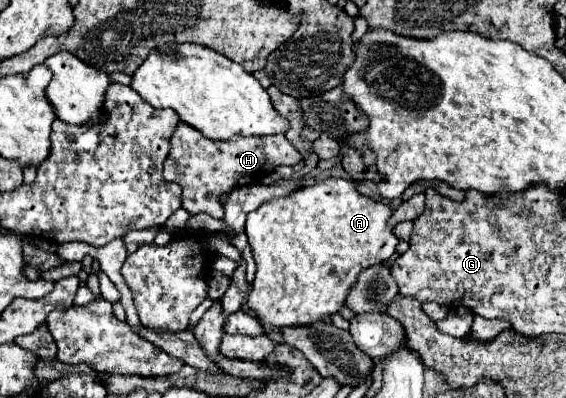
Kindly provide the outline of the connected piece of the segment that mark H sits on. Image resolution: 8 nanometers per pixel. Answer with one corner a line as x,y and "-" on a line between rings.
179,122
173,138
171,150
165,160
163,178
169,182
177,182
183,188
183,208
191,214
205,212
213,218
223,218
223,210
219,204
219,196
239,188
261,182
267,174
271,174
279,166
297,166
301,162
301,154
297,148
285,138
285,134
263,136
263,138
231,138
229,142
211,142
211,138
203,138
195,128

